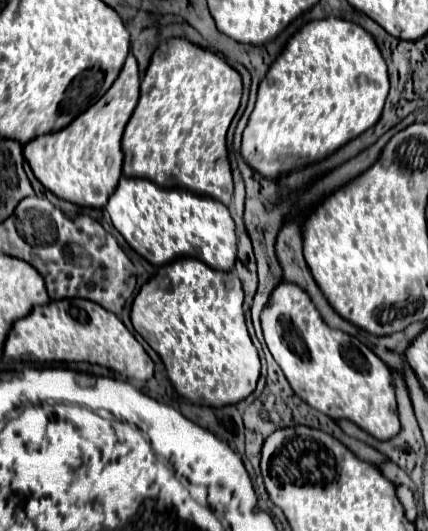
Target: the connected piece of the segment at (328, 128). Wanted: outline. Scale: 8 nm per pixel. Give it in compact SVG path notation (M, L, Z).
M341 18L313 20L291 36L277 60L271 64L267 76L261 80L255 108L243 132L241 154L251 168L271 180L295 168L321 162L379 120L387 92L387 66L367 30Z

